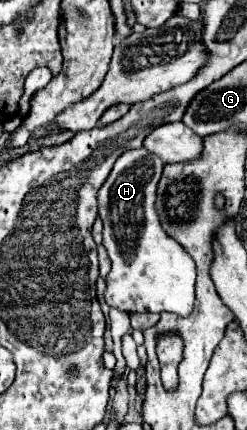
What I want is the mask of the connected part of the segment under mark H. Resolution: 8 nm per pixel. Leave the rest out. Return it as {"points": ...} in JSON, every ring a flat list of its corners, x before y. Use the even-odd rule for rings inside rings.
{"points":[[148,150,124,152,98,192,100,218,104,222,104,246,112,270,106,276,106,302,126,312,174,312,188,316,194,308,196,264,186,250,160,226,154,210,156,186,164,162]]}

